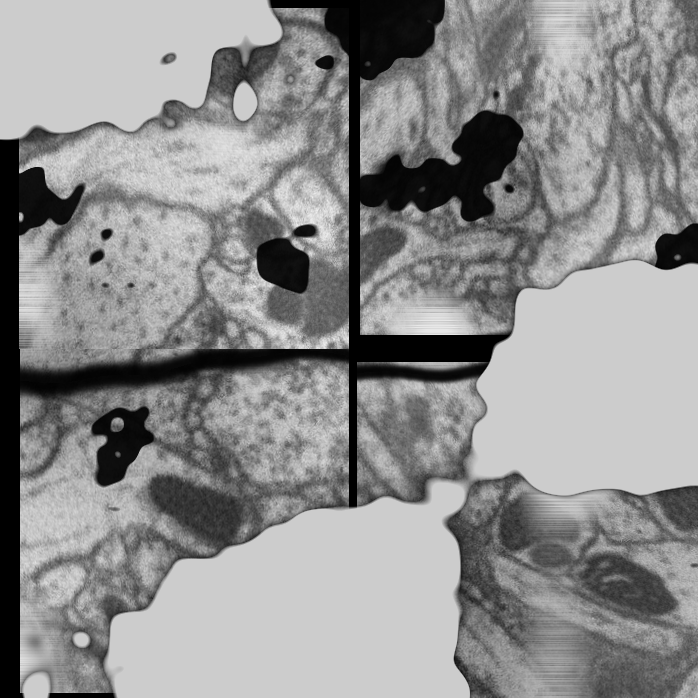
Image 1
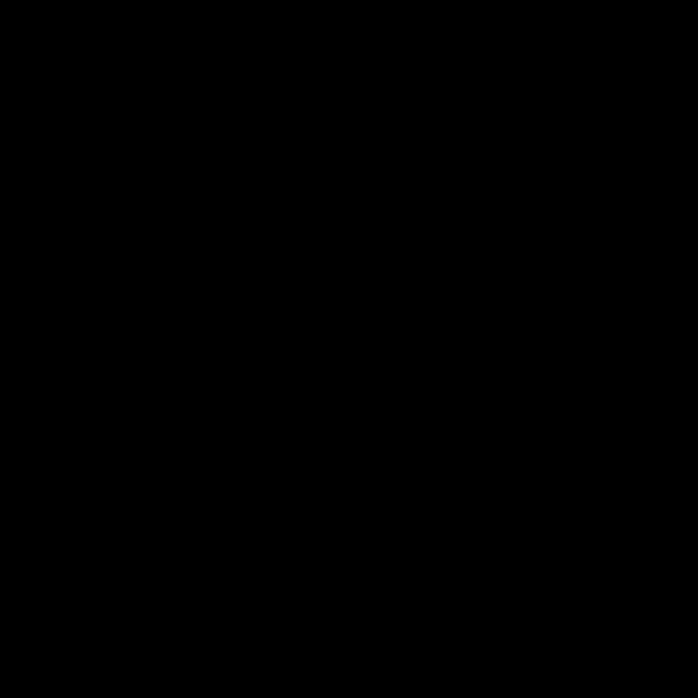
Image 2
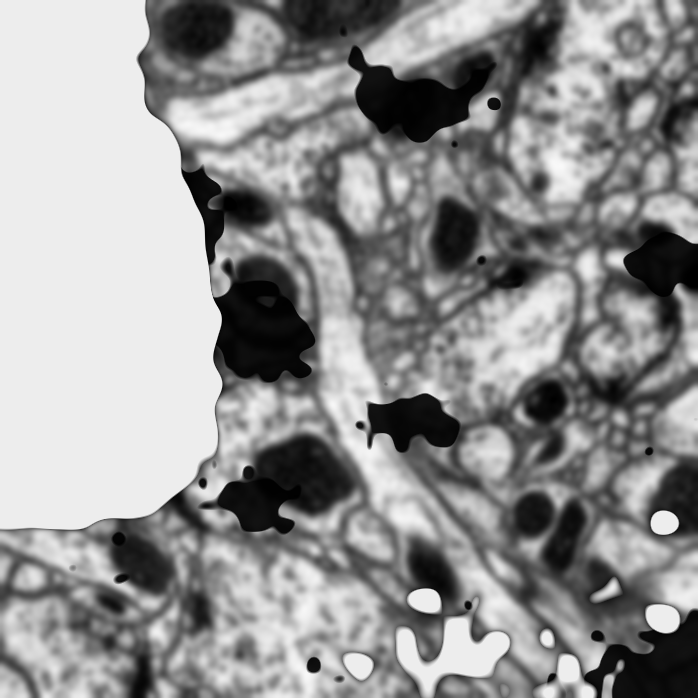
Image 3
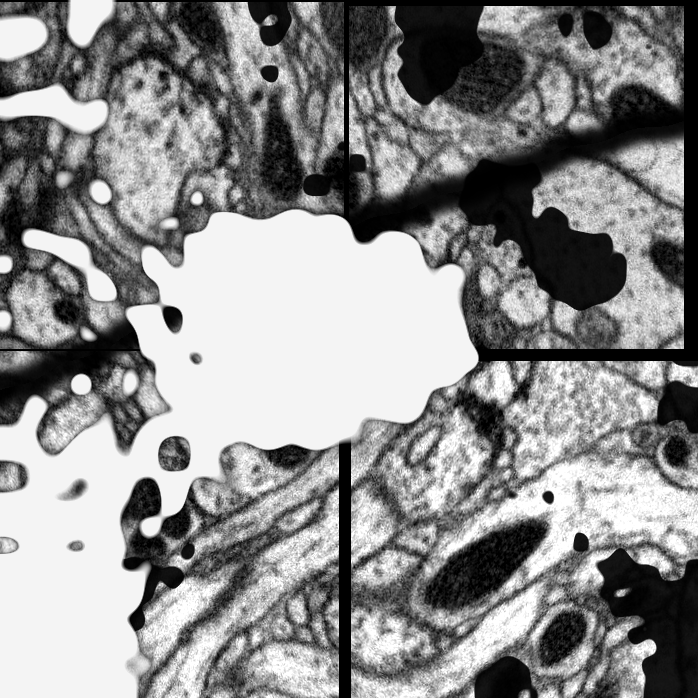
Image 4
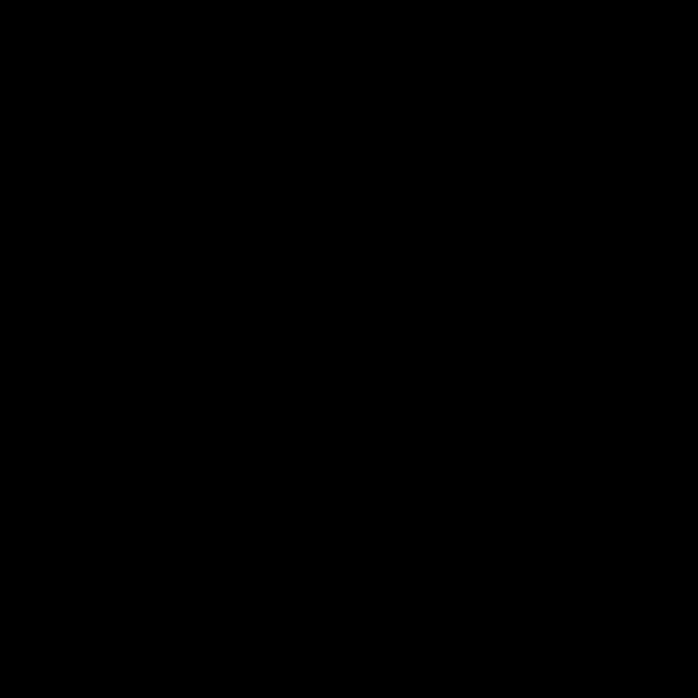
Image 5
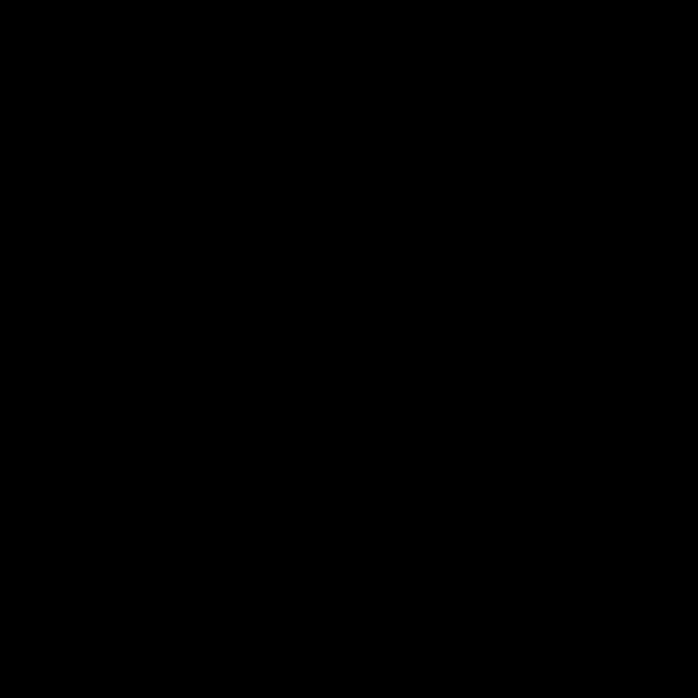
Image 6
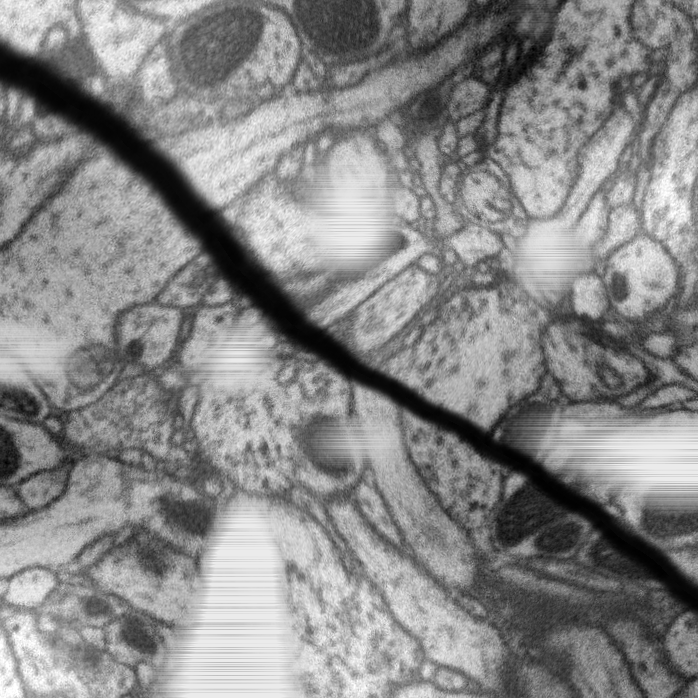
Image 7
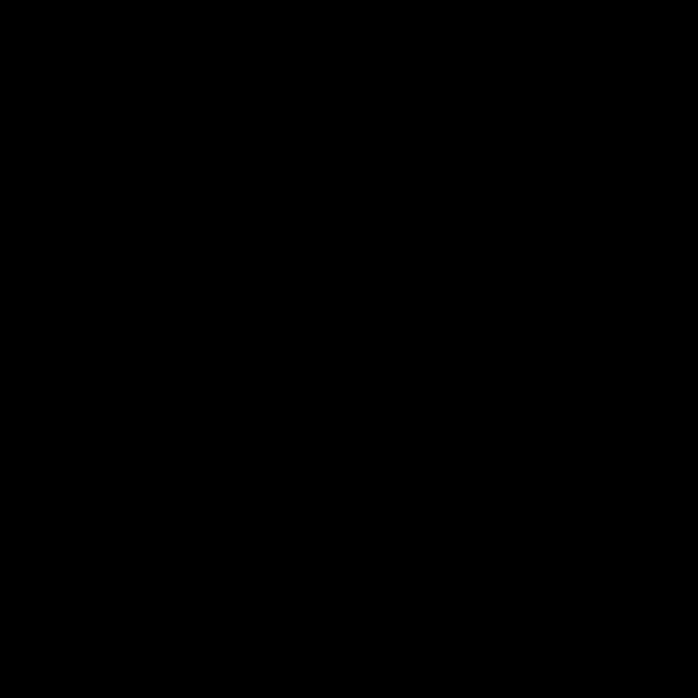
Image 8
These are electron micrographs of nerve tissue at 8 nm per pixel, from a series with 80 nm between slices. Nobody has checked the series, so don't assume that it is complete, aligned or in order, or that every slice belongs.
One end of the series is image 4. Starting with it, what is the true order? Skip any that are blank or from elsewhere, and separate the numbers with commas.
4, 1, 7, 3

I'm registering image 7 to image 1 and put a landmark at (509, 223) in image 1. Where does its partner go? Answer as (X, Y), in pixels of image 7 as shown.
(498, 224)

